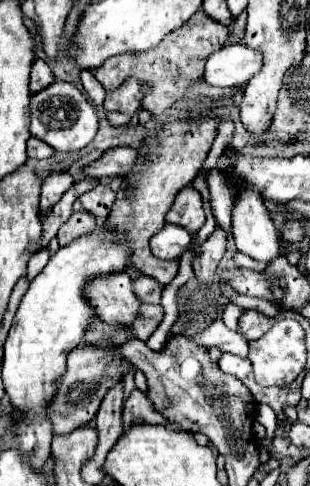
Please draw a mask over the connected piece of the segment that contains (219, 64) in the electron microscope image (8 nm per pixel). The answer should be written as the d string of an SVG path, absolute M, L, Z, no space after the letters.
M236 44L224 46L222 50L210 54L206 62L206 84L220 88L244 86L262 66L262 56L254 50Z

